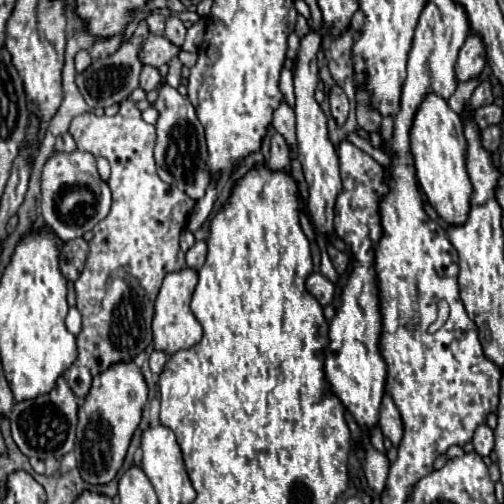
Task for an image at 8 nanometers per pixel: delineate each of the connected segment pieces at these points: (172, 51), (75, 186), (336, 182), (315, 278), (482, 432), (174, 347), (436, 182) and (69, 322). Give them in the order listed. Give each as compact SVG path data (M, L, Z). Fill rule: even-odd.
M150 35L144 43L144 49L140 53L144 65L154 65L160 67L168 61L172 61L174 57L178 57L180 47L176 47L174 43L170 43L166 37L158 37L158 35Z
M84 151L72 153L54 153L42 171L42 201L40 211L46 225L62 239L70 241L86 231L92 231L96 223L100 223L110 211L110 189L98 177L96 159Z
M310 31L302 41L300 41L300 51L298 51L298 67L294 73L294 95L296 95L296 133L298 133L298 153L304 169L304 177L308 183L310 199L308 199L308 209L312 223L316 231L326 239L328 235L334 233L332 219L334 219L334 203L338 193L342 191L342 181L340 181L340 171L338 171L338 153L336 147L330 141L328 135L328 117L322 111L322 107L314 99L314 91L318 85L318 67L316 67L316 53L320 49L320 33Z
M312 273L308 279L306 279L306 289L310 291L312 297L316 297L316 301L326 307L332 303L332 297L334 297L334 285L322 275L322 273Z
M486 423L478 425L478 429L474 431L472 443L474 443L474 449L476 449L478 455L482 455L482 457L490 455L490 451L494 449L494 433L492 433L492 429Z
M184 267L180 271L168 273L160 287L160 293L158 293L158 299L154 305L152 333L154 333L154 347L160 351L166 351L168 355L172 355L180 349L190 349L192 345L196 345L202 339L202 327L190 311L190 301L192 301L196 283L198 283L198 273L190 267Z
M426 95L420 103L410 127L410 151L416 167L416 177L428 195L430 205L446 223L464 223L470 211L472 183L466 173L466 139L462 119L450 109L448 101L440 95Z
M70 307L70 311L68 311L68 317L66 317L66 329L68 329L70 333L74 333L74 335L78 335L82 329L82 317L81 314L78 313L76 307Z

